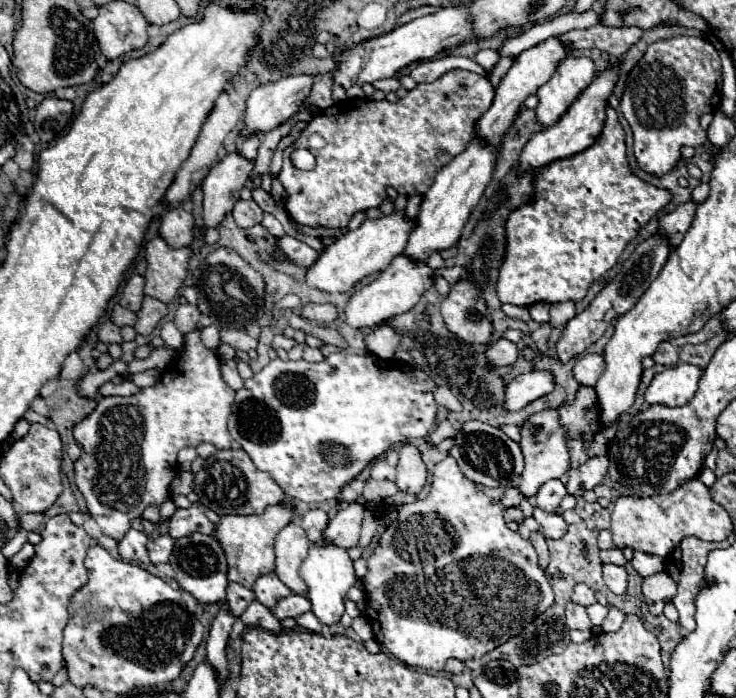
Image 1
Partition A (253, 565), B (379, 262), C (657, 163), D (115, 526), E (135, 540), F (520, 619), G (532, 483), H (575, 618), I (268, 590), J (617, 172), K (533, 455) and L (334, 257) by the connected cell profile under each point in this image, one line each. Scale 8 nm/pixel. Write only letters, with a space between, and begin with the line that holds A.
A
B L
C
D
E
F
G K
H
I
J

